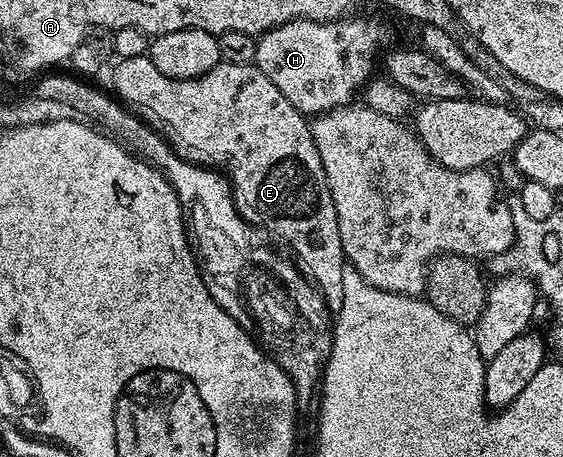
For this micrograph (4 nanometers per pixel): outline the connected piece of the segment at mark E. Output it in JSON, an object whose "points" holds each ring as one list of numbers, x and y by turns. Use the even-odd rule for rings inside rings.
{"points":[[147,54,133,56,132,58,120,58,114,64,116,66,111,70,112,88,110,87,114,97,130,107,156,134,160,134,171,145,171,149,185,161,194,162,196,166,206,166,222,172,227,181,231,183,231,193,235,196,235,206,239,209,243,221,252,227,264,226,269,233,276,234,283,242,288,242,291,245,292,252,299,257,297,262,302,273,310,279,315,289,322,294,324,306,327,307,328,311,337,312,341,308,341,300,343,299,341,276,345,276,345,259,341,248,341,232,337,224,337,208,333,204,329,184,325,180,325,168,321,164,317,144,313,144,311,123,296,106,289,104,289,100,285,100,285,96,281,96,281,88,277,88,277,84,273,84,273,80,269,80,269,76,265,76,265,72,261,72,259,67,254,64,249,66,229,64,220,60,209,72,205,72,205,76,197,76,193,80,173,80,169,76,165,76,165,72,159,71,157,64,153,64,153,60]]}

